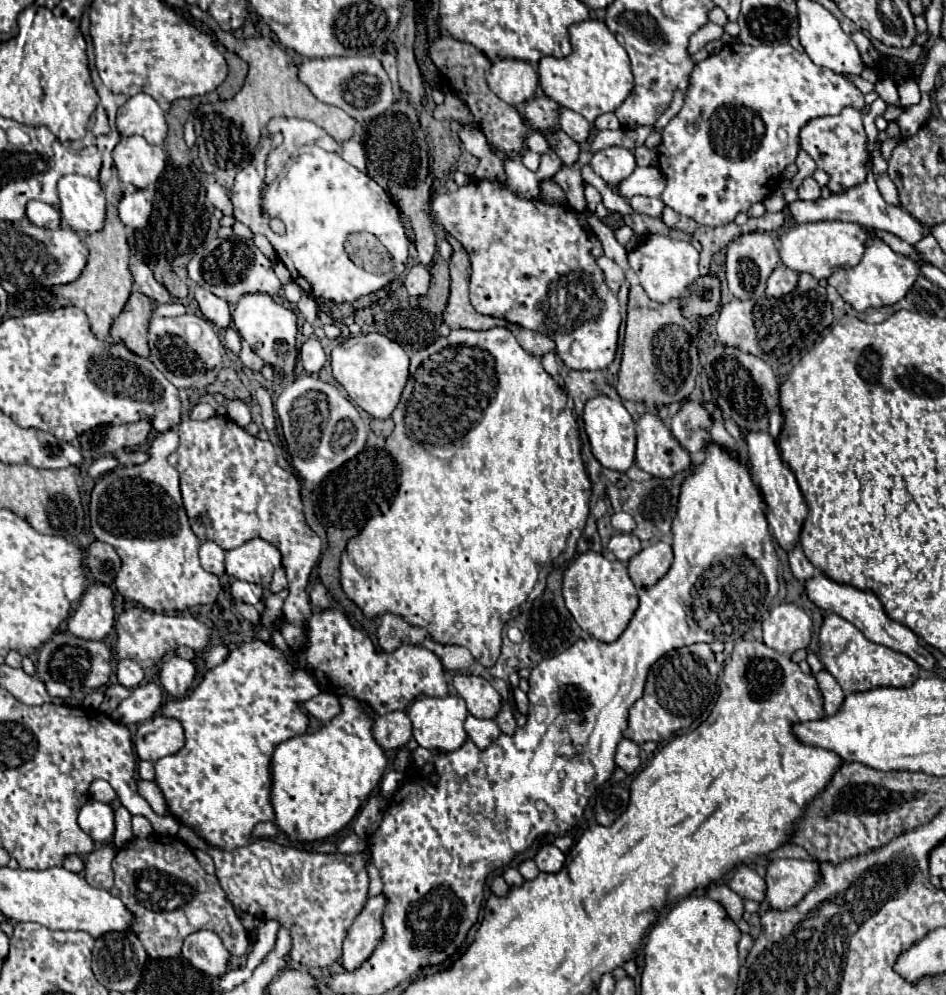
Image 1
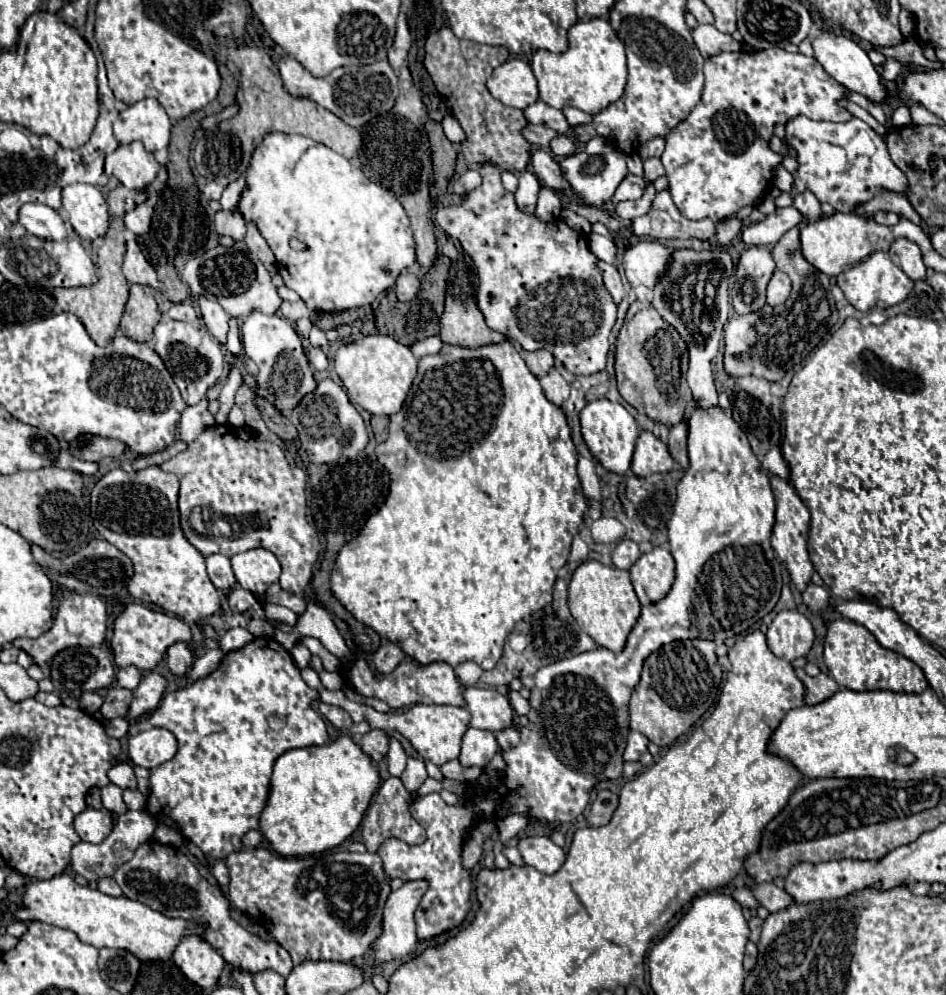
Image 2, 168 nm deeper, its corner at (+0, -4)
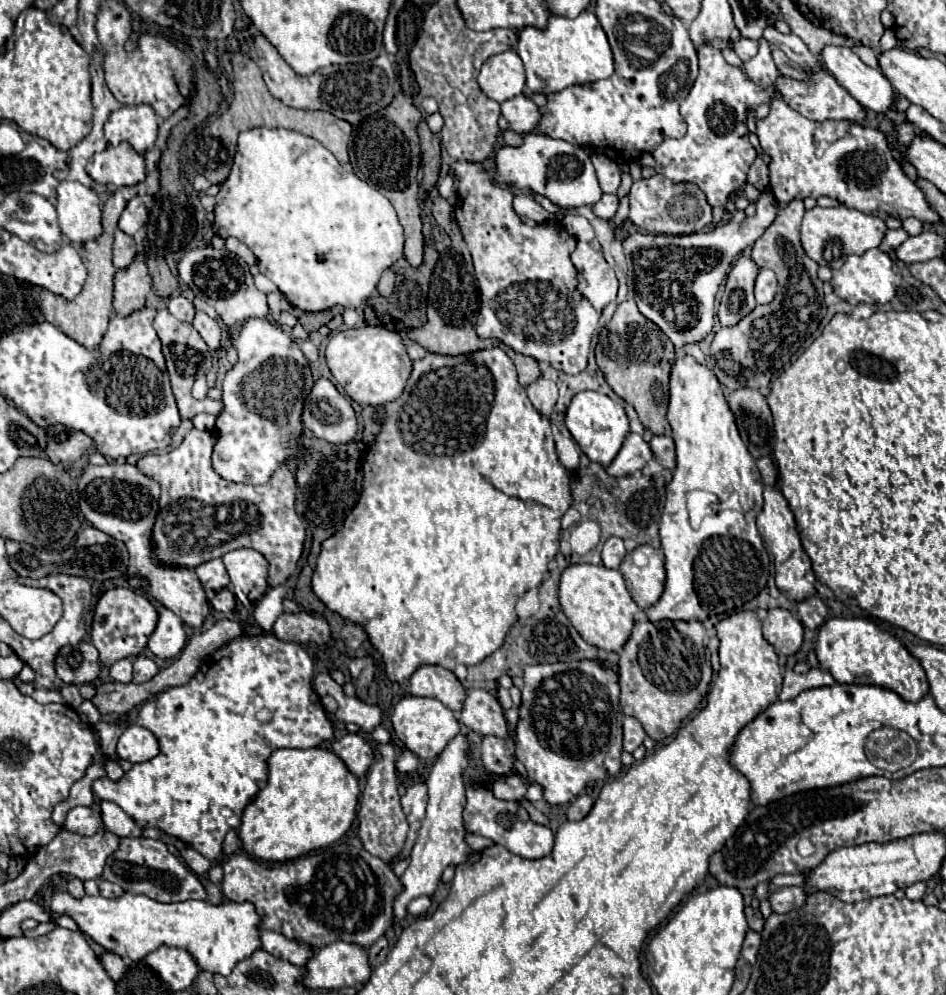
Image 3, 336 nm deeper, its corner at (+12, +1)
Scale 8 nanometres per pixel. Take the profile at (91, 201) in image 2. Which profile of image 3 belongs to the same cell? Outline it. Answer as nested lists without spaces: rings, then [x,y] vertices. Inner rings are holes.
[[[61,182],[57,188],[61,232],[71,242],[95,240],[101,234],[101,200],[79,182]]]

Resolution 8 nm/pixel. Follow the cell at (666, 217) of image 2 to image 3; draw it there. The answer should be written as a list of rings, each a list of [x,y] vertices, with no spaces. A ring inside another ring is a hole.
[[[655,174],[651,178],[635,180],[629,192],[629,220],[645,232],[653,234],[693,234],[701,232],[711,222],[711,206],[705,194],[693,184],[677,184]]]

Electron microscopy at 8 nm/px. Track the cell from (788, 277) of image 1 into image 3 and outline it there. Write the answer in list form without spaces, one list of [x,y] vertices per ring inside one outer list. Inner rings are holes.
[[[767,268],[759,270],[757,282],[755,282],[755,300],[757,300],[757,304],[769,304],[775,298],[775,292],[777,292],[775,274]]]

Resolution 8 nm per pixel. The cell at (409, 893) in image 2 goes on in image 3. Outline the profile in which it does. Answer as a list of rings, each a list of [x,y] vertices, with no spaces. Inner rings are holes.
[[[457,734],[451,744],[443,750],[439,760],[433,764],[431,774],[427,778],[429,788],[429,800],[427,800],[427,816],[421,824],[419,838],[411,850],[411,864],[401,876],[403,892],[395,898],[393,912],[395,920],[403,920],[407,914],[407,904],[417,896],[431,896],[441,880],[441,874],[447,866],[457,866],[471,856],[471,848],[465,844],[465,830],[461,824],[463,814],[463,800],[465,800],[465,788],[463,788],[463,772],[469,766],[471,758],[471,746],[465,736]]]

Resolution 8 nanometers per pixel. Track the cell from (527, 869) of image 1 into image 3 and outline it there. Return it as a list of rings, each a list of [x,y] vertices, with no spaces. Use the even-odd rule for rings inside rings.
[[[467,834],[467,836],[465,836],[465,842],[467,842],[467,846],[469,846],[471,850],[483,850],[483,848],[487,848],[487,846],[493,844],[491,840],[487,840],[487,838],[483,838],[483,836],[475,836],[475,834]]]

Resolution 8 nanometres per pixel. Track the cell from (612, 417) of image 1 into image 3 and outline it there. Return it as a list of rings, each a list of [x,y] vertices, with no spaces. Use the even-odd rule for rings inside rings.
[[[591,390],[579,392],[573,396],[571,404],[567,406],[565,426],[569,428],[571,436],[581,446],[581,450],[587,454],[587,458],[601,466],[611,464],[611,460],[617,456],[623,440],[629,434],[629,420],[625,416],[623,406],[619,402],[611,400],[609,396],[605,396],[601,392],[591,392]]]

